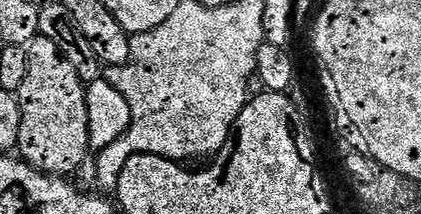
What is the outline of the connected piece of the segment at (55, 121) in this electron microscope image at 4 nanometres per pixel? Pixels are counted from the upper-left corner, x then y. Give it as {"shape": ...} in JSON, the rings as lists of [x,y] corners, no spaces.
{"shape":[[[38,37],[29,44],[29,72],[17,91],[21,104],[21,136],[18,153],[24,162],[56,176],[71,173],[86,160],[91,150],[87,87],[77,68],[53,40]]]}

